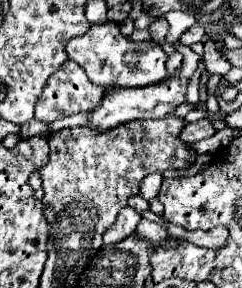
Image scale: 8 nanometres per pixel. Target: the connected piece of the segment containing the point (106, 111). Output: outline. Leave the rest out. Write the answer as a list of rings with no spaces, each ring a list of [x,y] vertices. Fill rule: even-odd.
[[[180,41],[176,43],[176,47],[182,47],[182,55],[184,55],[184,65],[182,65],[178,77],[168,77],[162,83],[156,83],[156,85],[150,85],[150,87],[140,87],[140,89],[116,87],[116,89],[108,91],[102,105],[98,105],[92,111],[90,127],[100,127],[102,131],[108,131],[108,129],[112,129],[120,123],[132,121],[132,119],[158,119],[158,117],[164,117],[168,113],[174,113],[174,109],[180,103],[184,103],[184,95],[186,95],[190,75],[196,71],[196,65],[200,61],[200,57],[194,51],[190,51],[190,47],[184,47]]]

